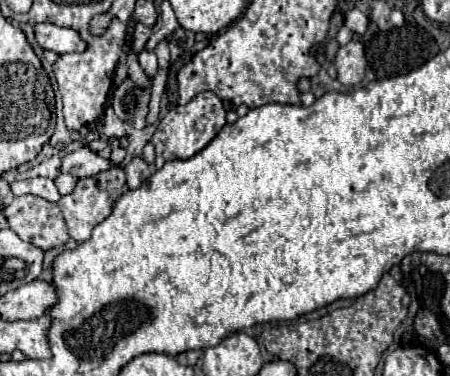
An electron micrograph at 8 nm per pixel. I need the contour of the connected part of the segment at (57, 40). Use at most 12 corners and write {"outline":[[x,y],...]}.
{"outline":[[37,23],[35,39],[59,55],[85,49],[77,31]]}

